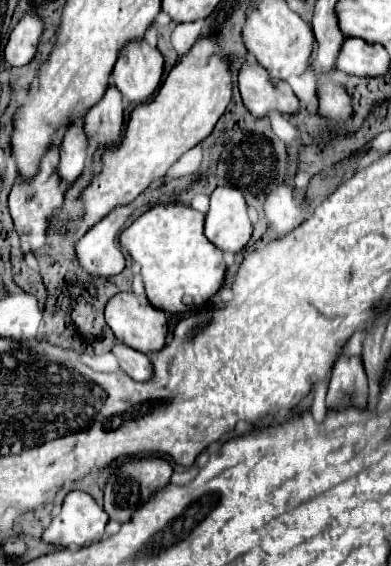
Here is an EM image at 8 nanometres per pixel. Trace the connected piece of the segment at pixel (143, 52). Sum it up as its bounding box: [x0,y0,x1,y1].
[112,38,164,104]

